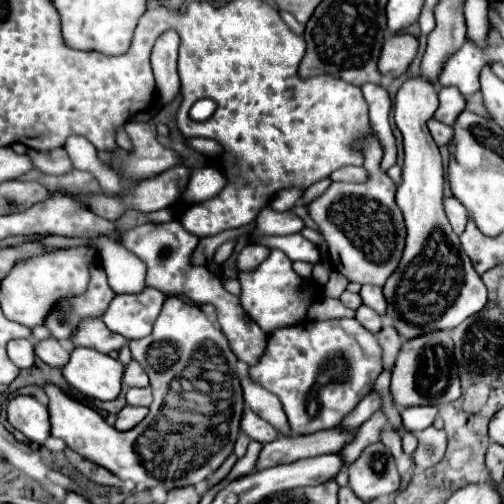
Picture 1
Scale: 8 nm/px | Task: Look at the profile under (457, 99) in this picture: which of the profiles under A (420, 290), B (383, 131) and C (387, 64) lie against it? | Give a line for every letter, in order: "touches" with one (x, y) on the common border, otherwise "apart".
A: touches (438, 104)
B: apart
C: apart

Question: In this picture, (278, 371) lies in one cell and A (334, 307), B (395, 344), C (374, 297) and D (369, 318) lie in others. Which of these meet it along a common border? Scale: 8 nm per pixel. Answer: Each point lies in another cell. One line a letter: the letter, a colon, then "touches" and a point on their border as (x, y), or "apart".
A: touches (331, 318)
B: touches (381, 349)
C: apart
D: touches (363, 326)

